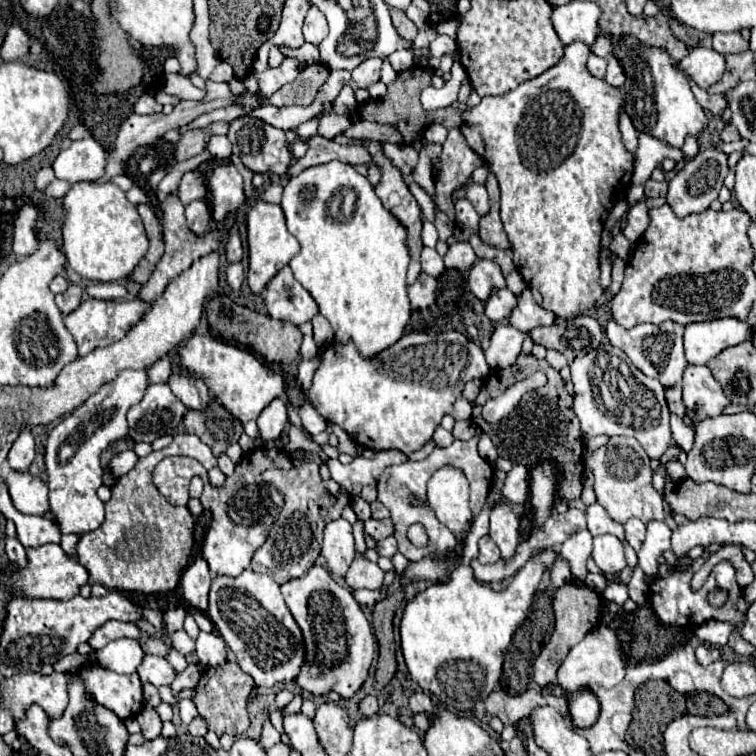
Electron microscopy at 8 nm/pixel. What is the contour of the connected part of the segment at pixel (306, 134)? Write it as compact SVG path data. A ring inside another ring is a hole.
M315 118L315 120L311 120L311 122L307 122L307 124L301 124L295 132L297 132L297 138L301 138L301 140L309 140L309 138L313 138L315 134L317 134L317 124L319 124L319 118Z

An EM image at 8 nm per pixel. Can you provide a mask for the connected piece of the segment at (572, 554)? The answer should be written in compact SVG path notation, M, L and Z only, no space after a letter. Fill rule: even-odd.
M587 530L573 534L559 548L559 554L563 556L563 560L569 562L569 570L575 584L585 582L585 576L587 576L585 562L591 556L591 550L593 550L593 536Z

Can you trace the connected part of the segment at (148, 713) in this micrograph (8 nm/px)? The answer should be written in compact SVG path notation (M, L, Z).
M151 704L143 706L143 710L137 714L137 720L139 720L141 734L145 736L145 740L155 740L161 736L161 720Z

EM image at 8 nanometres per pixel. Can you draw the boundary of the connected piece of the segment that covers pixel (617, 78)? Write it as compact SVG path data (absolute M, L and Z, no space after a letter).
M609 58L605 82L611 84L611 86L615 86L615 88L623 86L623 68L621 68L621 62L617 58Z

